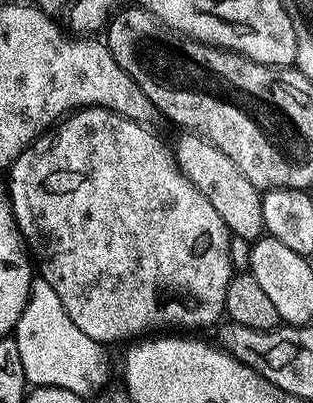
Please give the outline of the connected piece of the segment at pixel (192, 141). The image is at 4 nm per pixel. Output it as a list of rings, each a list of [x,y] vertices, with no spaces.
[[[189,132],[175,145],[177,162],[181,170],[191,181],[211,200],[211,208],[219,212],[223,224],[228,228],[230,235],[235,238],[247,240],[250,244],[257,241],[265,234],[265,221],[263,220],[263,204],[261,203],[262,191],[258,190],[239,168],[235,168],[235,160],[231,156],[223,156],[219,148],[215,148],[210,142],[198,138],[196,134]]]

